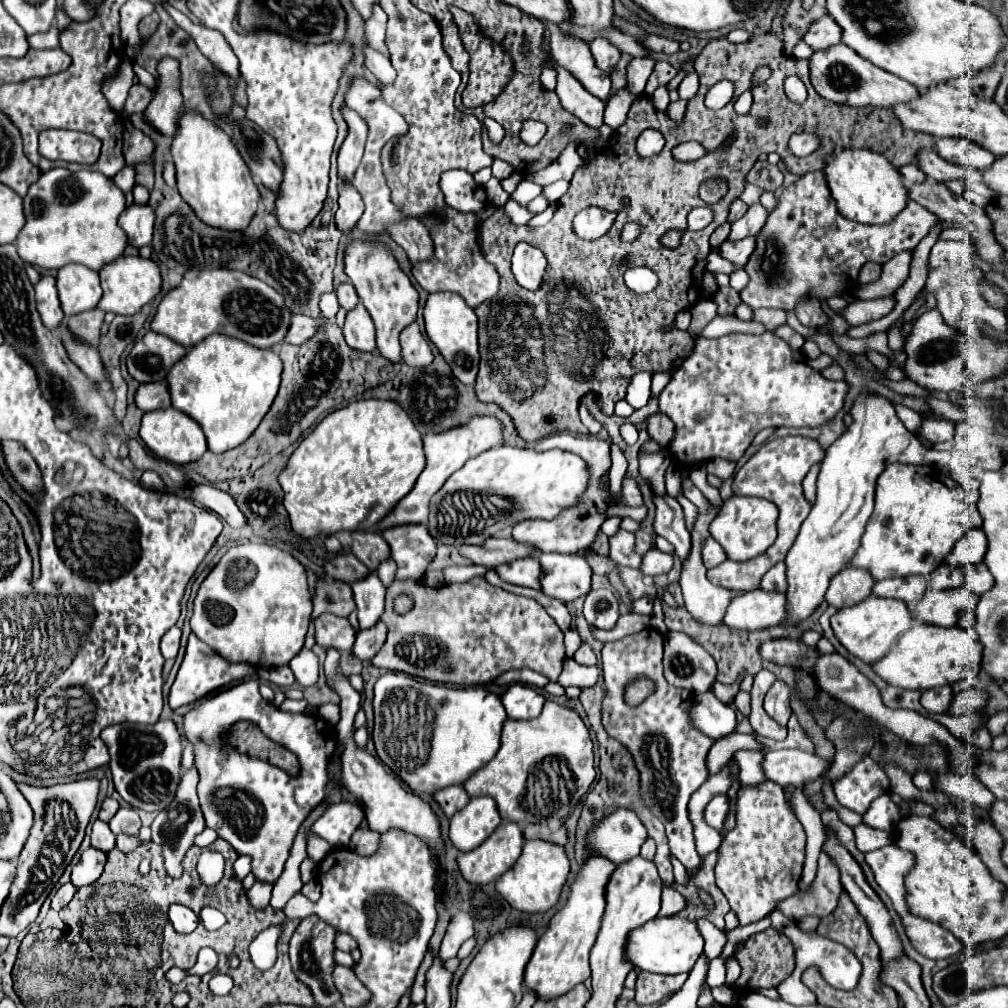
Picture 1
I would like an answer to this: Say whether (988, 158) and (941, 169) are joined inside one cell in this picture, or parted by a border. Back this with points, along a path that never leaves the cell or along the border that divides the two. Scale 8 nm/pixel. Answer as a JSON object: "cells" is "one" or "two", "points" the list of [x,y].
{"cells":"two","points":[[935,148],[937,154],[939,154],[941,158],[944,158],[945,160],[952,162],[953,164],[958,164],[960,167],[966,168],[968,171]]}

